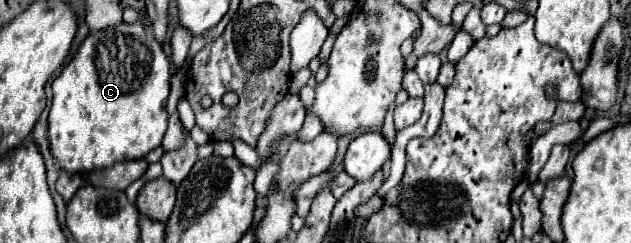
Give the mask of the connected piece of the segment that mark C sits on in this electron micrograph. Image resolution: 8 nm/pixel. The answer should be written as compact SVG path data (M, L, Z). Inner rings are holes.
M119 23L89 33L77 55L51 85L53 105L49 111L49 143L59 167L69 173L89 173L117 161L143 159L151 149L159 147L167 131L165 101L169 97L169 81L171 61L153 37L153 31L143 23Z

